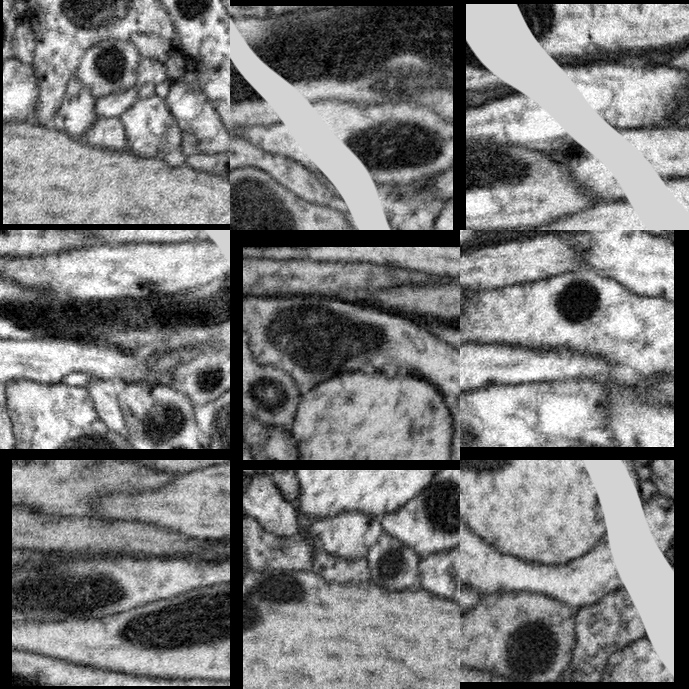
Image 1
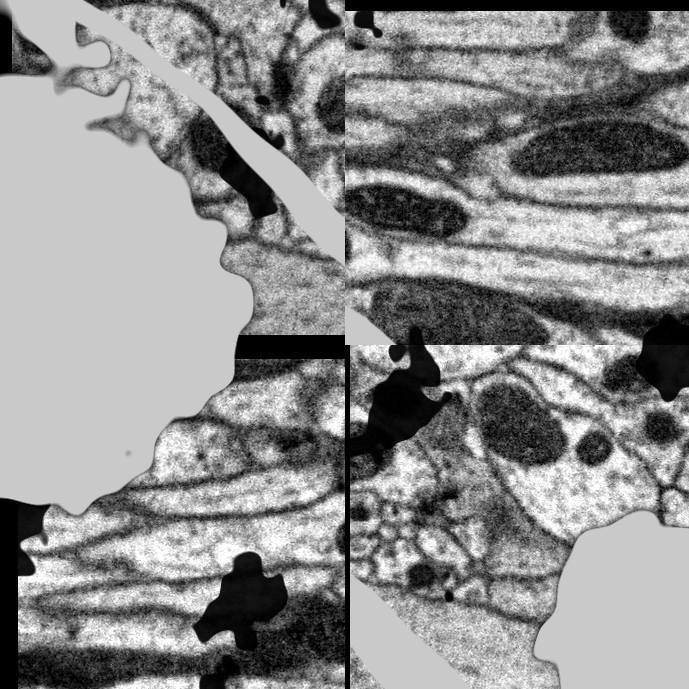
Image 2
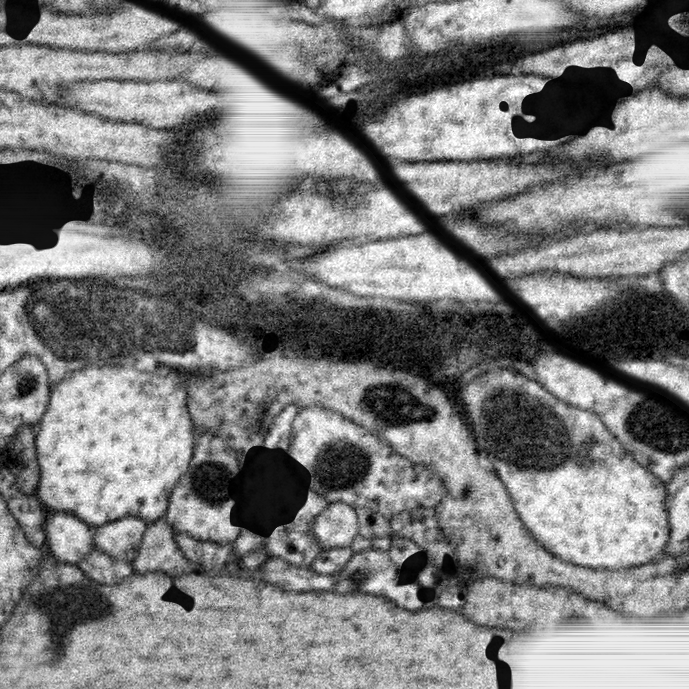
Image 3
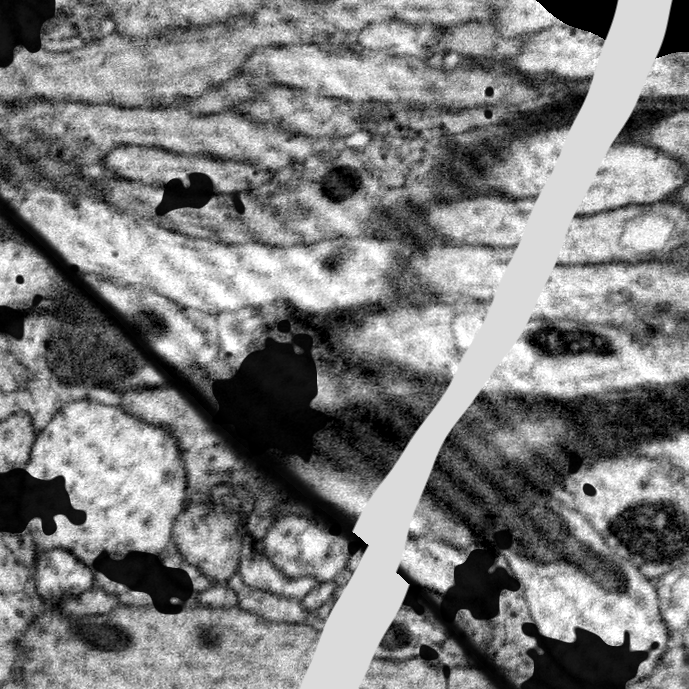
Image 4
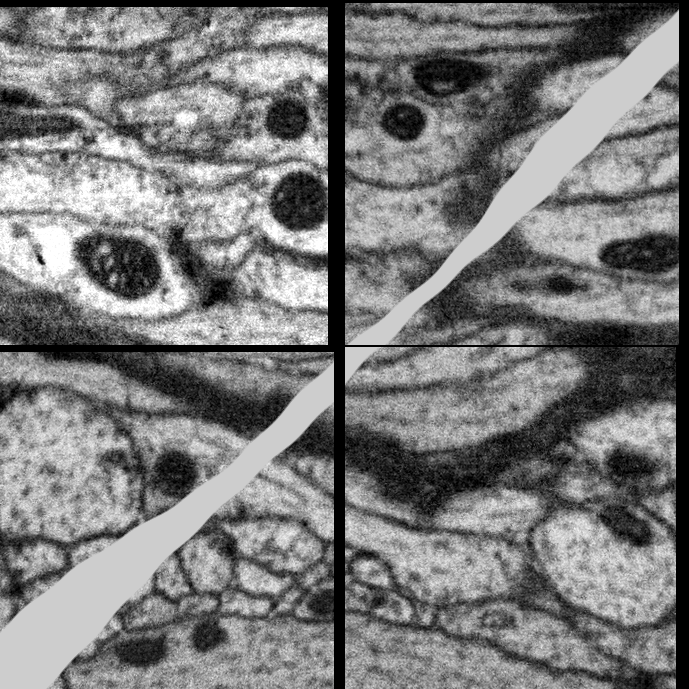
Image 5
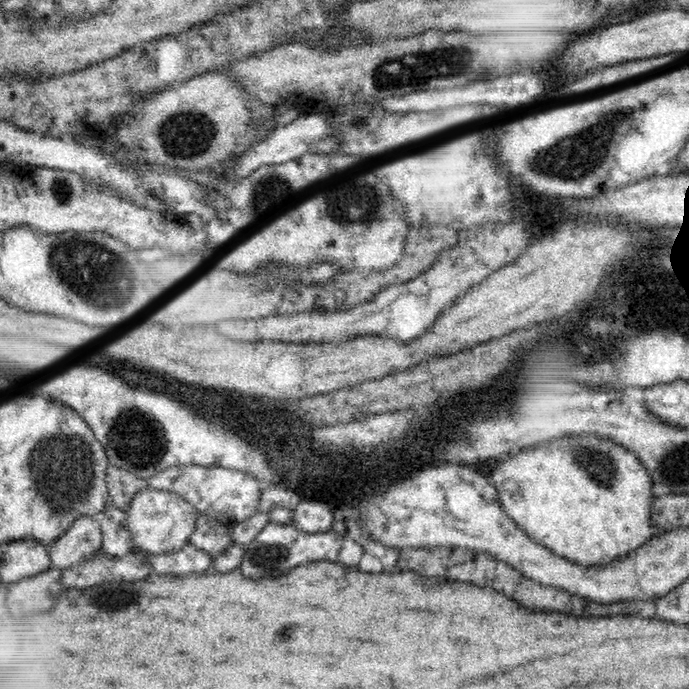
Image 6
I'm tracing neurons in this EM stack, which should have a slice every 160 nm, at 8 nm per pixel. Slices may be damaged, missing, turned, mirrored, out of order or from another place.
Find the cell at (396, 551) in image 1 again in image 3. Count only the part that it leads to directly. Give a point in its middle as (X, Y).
(160, 553)

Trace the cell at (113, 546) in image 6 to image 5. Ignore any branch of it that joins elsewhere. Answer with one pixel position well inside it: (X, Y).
(171, 582)

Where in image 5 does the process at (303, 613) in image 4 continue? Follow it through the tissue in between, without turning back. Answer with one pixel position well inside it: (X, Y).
(232, 601)

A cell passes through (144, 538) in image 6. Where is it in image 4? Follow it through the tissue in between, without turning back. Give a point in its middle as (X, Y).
(213, 538)

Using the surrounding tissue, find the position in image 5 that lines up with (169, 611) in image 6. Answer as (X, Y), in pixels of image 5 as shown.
(212, 663)

